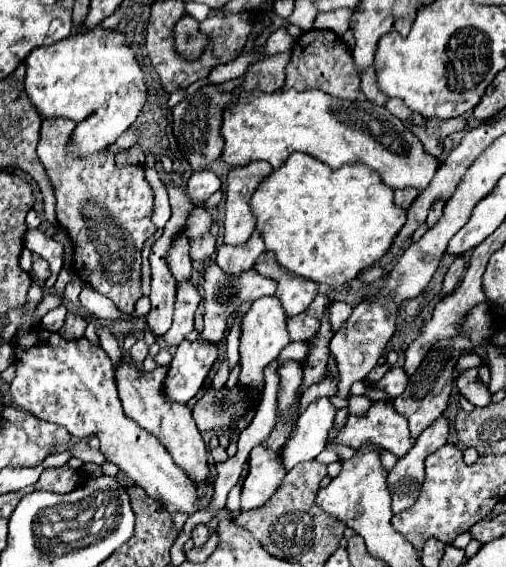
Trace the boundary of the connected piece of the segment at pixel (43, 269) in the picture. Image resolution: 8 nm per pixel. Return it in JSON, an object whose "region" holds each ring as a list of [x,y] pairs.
{"region":[[[36,258],[32,270],[34,270],[34,278],[36,278],[38,282],[44,282],[44,280],[50,276],[50,268],[48,268],[48,262],[46,262],[44,258]]]}

